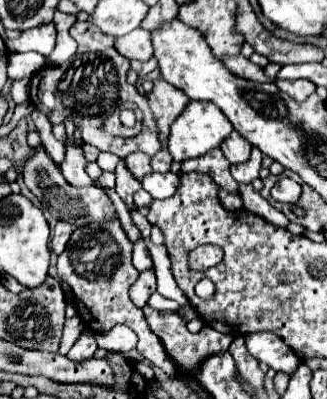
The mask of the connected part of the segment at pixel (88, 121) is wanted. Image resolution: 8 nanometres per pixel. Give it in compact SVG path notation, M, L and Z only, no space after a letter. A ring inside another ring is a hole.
M77 21L71 27L71 37L79 43L77 55L63 65L47 65L37 75L33 75L31 79L33 105L45 111L53 125L63 123L65 117L73 119L75 125L81 127L83 141L89 145L95 145L99 151L109 151L119 157L127 157L133 151L143 151L147 155L155 155L157 151L161 151L163 147L161 147L161 141L157 139L157 125L153 123L153 113L149 111L149 99L145 95L139 95L137 89L127 83L129 59L125 59L115 49L115 37L109 37L97 31L93 23L81 23L81 21ZM33 85L35 85L35 91L33 91ZM113 85L119 85L117 97L127 97L125 101L131 101L143 109L143 115L145 115L143 131L133 139L123 139L123 137L115 137L101 131L105 107L113 107Z

